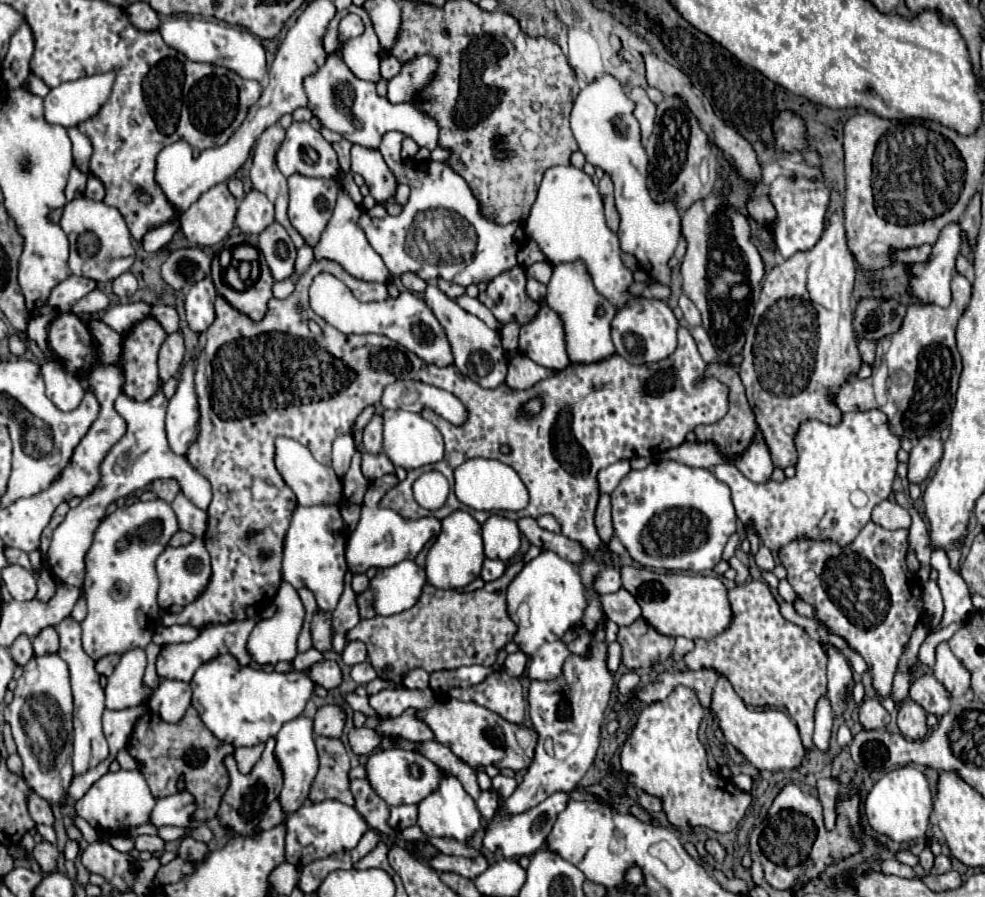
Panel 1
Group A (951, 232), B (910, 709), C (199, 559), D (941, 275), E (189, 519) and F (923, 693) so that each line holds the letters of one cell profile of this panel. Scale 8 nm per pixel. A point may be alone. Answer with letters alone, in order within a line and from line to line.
A D
B
C
E
F

